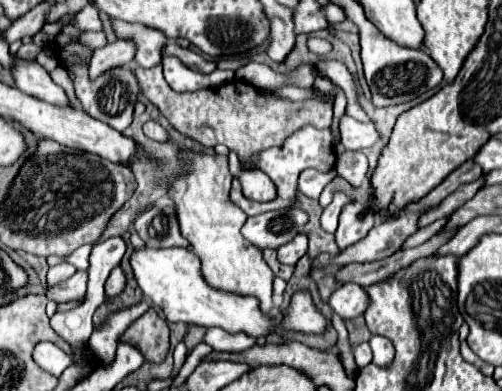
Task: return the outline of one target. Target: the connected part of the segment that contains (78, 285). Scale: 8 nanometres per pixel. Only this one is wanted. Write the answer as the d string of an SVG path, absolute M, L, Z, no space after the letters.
M76 271L68 281L46 291L46 297L62 303L62 301L82 301L86 295L86 271Z

